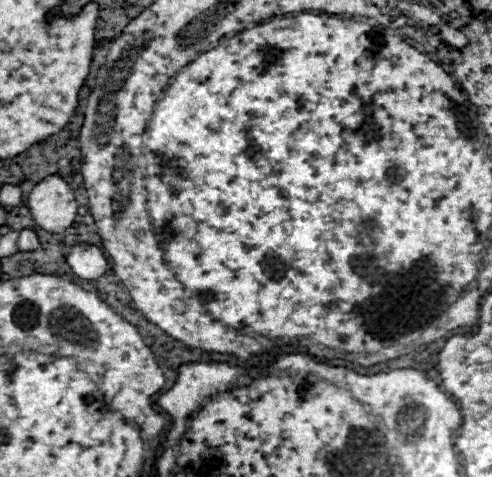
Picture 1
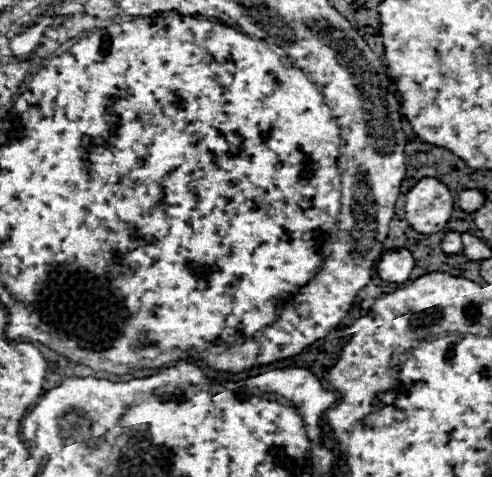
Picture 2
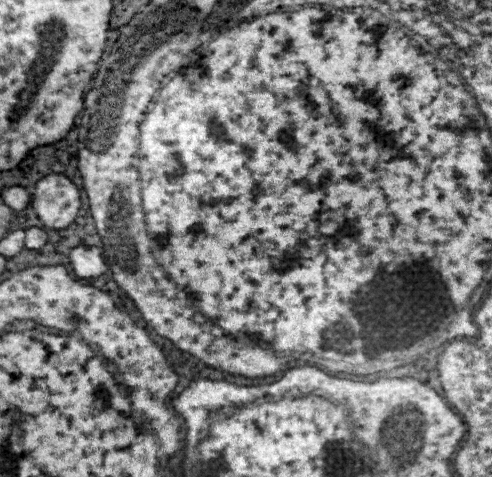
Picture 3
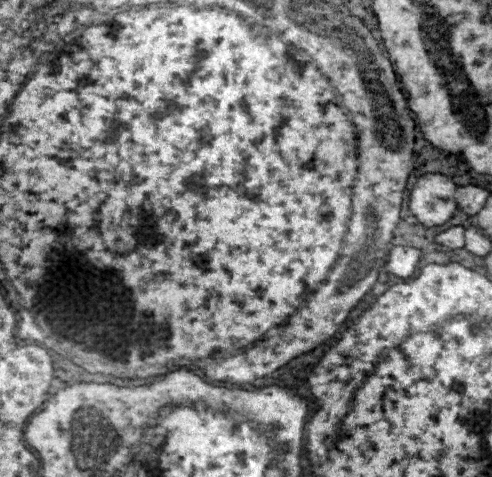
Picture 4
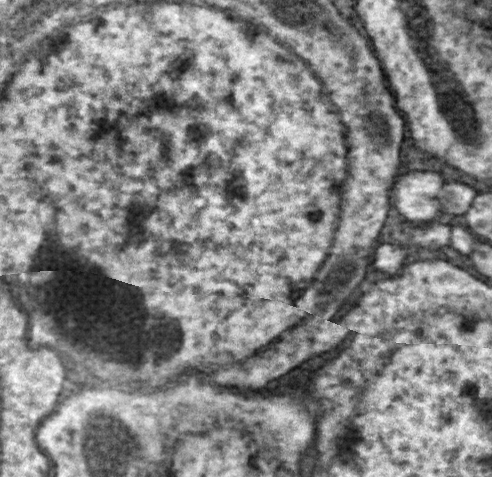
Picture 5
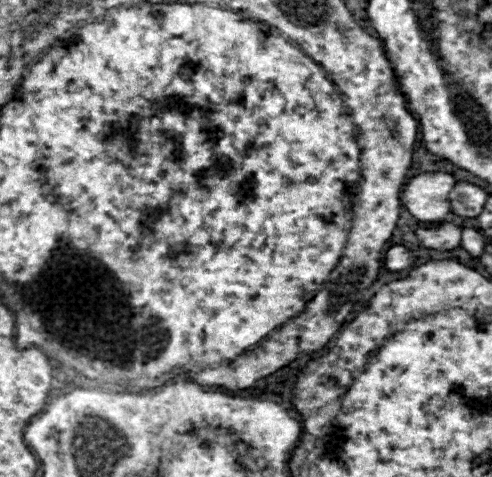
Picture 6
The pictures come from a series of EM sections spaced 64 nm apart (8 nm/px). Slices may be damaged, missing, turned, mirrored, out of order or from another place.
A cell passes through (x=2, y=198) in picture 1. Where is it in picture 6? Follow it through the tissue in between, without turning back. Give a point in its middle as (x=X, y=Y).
(x=467, y=201)

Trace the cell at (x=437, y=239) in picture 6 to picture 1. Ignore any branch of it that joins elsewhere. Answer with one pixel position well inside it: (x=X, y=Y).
(x=27, y=240)

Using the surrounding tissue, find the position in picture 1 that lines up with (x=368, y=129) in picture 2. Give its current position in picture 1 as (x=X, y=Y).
(x=115, y=125)

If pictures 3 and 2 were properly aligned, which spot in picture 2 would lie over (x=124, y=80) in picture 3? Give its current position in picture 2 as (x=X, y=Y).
(x=359, y=84)

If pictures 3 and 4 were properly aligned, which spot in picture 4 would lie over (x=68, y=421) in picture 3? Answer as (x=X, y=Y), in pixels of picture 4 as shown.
(x=423, y=421)

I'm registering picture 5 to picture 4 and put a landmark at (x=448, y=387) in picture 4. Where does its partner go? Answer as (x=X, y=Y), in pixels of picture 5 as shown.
(x=460, y=389)

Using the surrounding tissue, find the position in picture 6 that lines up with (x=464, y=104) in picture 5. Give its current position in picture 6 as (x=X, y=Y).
(x=476, y=106)

